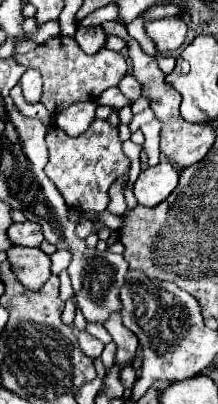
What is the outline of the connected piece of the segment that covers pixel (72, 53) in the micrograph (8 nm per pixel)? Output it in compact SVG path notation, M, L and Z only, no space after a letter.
M56 36L46 40L44 44L36 46L32 52L18 56L18 62L22 62L28 68L40 70L44 78L42 104L54 116L76 102L98 100L106 88L118 86L118 82L126 76L126 60L122 58L120 52L102 48L96 54L84 54L76 44L76 40L68 36Z

